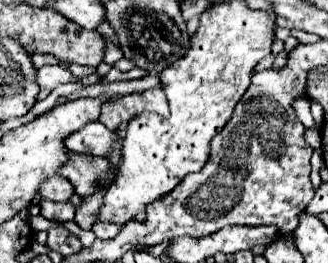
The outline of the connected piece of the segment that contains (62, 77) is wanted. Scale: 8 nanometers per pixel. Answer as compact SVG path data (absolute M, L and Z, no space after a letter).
M55 64L55 66L43 66L37 70L37 82L41 86L41 92L39 92L39 100L47 98L49 92L53 88L57 88L59 84L67 84L67 82L77 82L79 78L73 76L67 68Z

